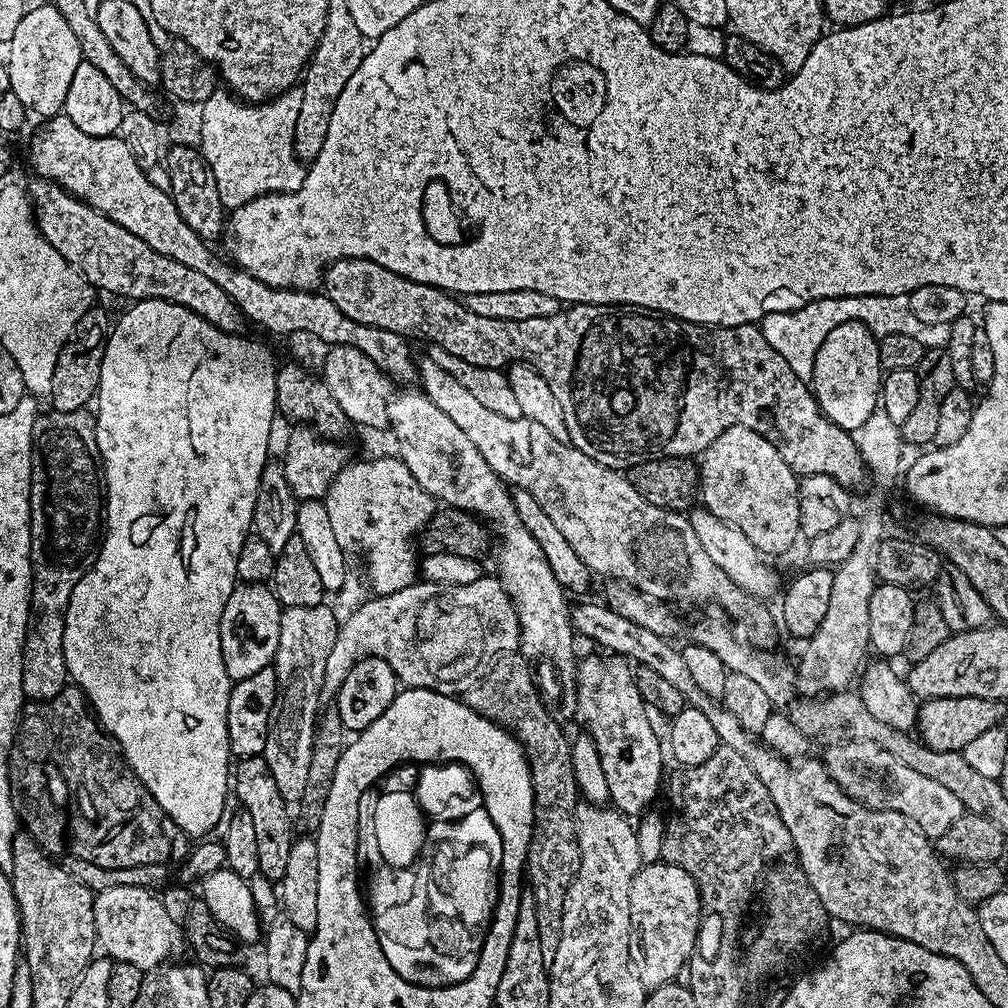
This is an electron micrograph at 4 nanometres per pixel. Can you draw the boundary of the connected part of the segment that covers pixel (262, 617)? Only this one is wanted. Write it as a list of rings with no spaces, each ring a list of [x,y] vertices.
[[[237,583],[222,610],[220,623],[222,662],[226,662],[229,680],[235,682],[250,678],[250,674],[258,674],[258,670],[269,667],[275,661],[281,611],[282,605],[277,600],[275,591],[267,583]]]

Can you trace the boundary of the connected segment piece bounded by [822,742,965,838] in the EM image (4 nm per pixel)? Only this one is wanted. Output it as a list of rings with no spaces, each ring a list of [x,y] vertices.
[[[874,742],[829,744],[823,750],[824,769],[828,771],[830,778],[834,778],[834,782],[838,782],[846,795],[868,808],[902,814],[919,828],[923,836],[939,838],[965,813],[962,802],[958,802],[958,798],[955,794],[950,794],[946,786],[910,770],[910,766],[898,762],[898,758],[890,754],[890,750],[874,746]]]

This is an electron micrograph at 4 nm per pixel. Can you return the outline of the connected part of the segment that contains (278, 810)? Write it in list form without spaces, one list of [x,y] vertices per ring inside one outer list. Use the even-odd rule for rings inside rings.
[[[246,756],[234,768],[234,793],[240,800],[242,811],[250,814],[254,822],[256,840],[258,842],[259,873],[268,880],[278,882],[282,874],[286,874],[286,861],[290,855],[290,846],[294,839],[294,820],[289,814],[290,806],[278,794],[278,785],[274,782],[274,774],[270,774],[270,766],[266,766],[263,756]]]

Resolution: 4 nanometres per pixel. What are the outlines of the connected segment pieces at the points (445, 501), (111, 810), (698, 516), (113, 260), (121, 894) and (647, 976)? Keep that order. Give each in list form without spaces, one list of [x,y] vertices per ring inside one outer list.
[[[404,390],[401,396],[399,393],[388,405],[390,432],[396,435],[396,444],[400,447],[399,459],[403,460],[404,465],[410,470],[410,474],[414,474],[418,486],[422,486],[422,490],[426,490],[426,494],[430,494],[433,500],[450,508],[461,508],[463,512],[468,512],[471,516],[477,516],[480,520],[488,523],[491,535],[495,539],[498,538],[498,546],[496,548],[495,545],[494,548],[496,577],[503,589],[506,590],[507,596],[512,600],[519,616],[520,647],[518,650],[529,662],[536,662],[539,657],[546,662],[551,662],[562,686],[563,702],[570,708],[575,707],[579,659],[578,655],[576,656],[574,644],[576,631],[572,627],[571,605],[570,600],[567,600],[567,598],[569,599],[567,590],[554,576],[542,546],[538,544],[536,538],[530,534],[518,517],[518,510],[514,506],[512,497],[513,489],[509,487],[504,477],[494,471],[490,462],[486,462],[486,458],[482,458],[478,446],[474,446],[474,442],[470,442],[470,438],[466,438],[466,434],[462,434],[459,426],[446,414],[442,414],[442,410],[438,410],[438,406],[434,406],[434,402],[430,402],[430,398],[425,396],[423,391],[408,391],[412,390]]]
[[[69,686],[49,700],[25,703],[16,736],[8,750],[8,781],[16,819],[35,840],[52,840],[64,832],[67,855],[106,868],[143,863],[179,865],[190,853],[190,837],[158,806],[154,794],[132,772],[120,743],[104,731],[82,689]]]
[[[703,506],[693,507],[688,517],[706,554],[739,588],[758,600],[767,600],[766,598],[772,597],[776,592],[779,593],[782,580],[780,584],[779,576],[768,566],[763,553],[750,542],[738,526],[718,518],[710,509]]]
[[[52,188],[46,202],[38,204],[36,221],[40,233],[97,291],[137,300],[166,300],[186,306],[224,332],[241,335],[248,326],[244,312],[206,274],[183,266],[167,255],[152,250],[144,240],[120,226],[101,211],[91,208],[60,188]]]
[[[116,886],[95,893],[94,922],[96,938],[101,949],[116,962],[130,962],[142,969],[157,968],[182,944],[182,928],[177,920],[166,914],[160,896],[155,891],[138,886]]]
[[[644,864],[632,880],[630,926],[632,961],[640,970],[640,979],[649,989],[673,983],[692,956],[700,929],[700,895],[694,878],[673,864]]]

